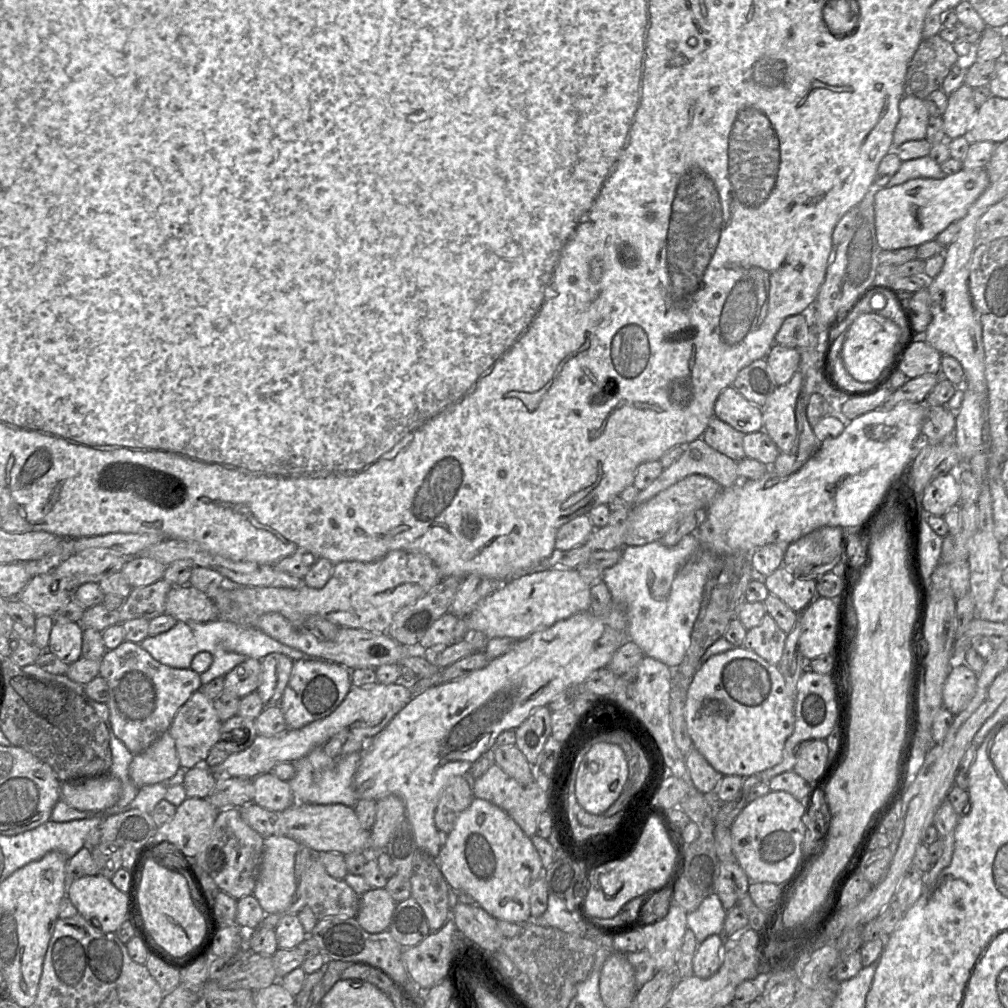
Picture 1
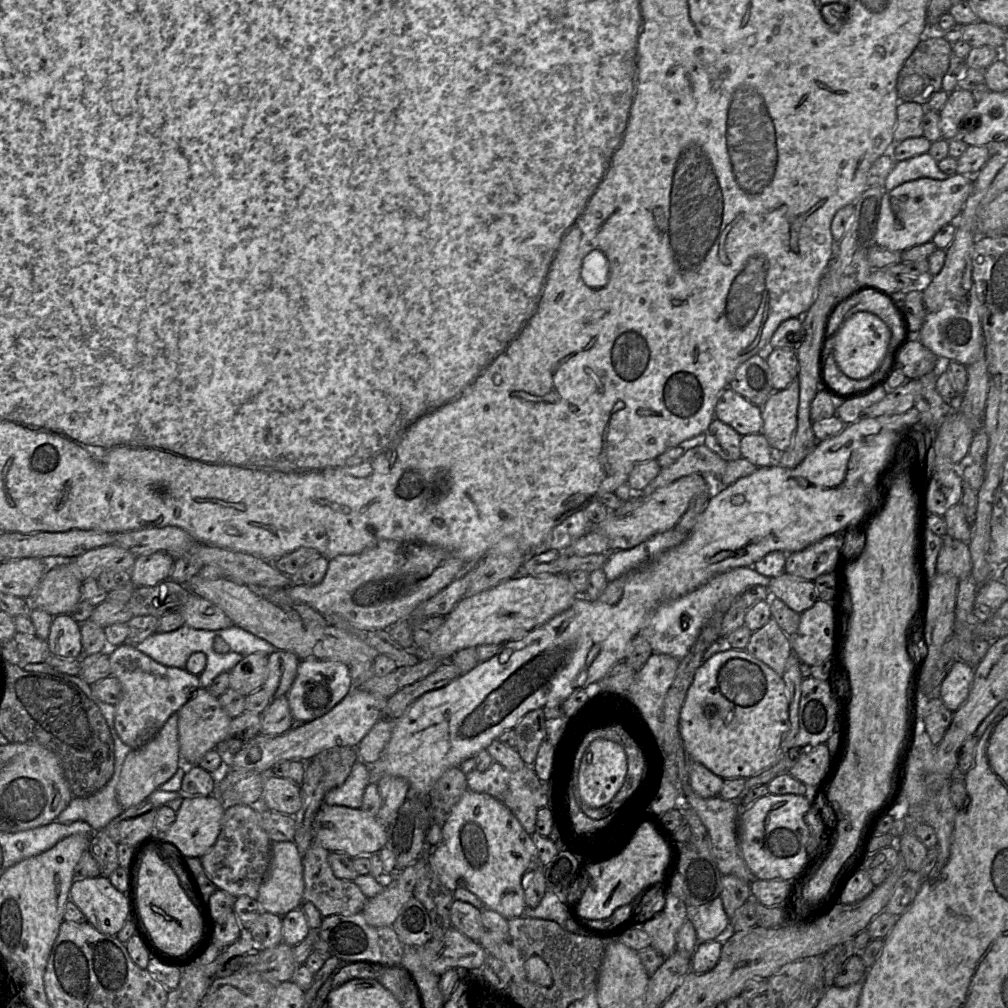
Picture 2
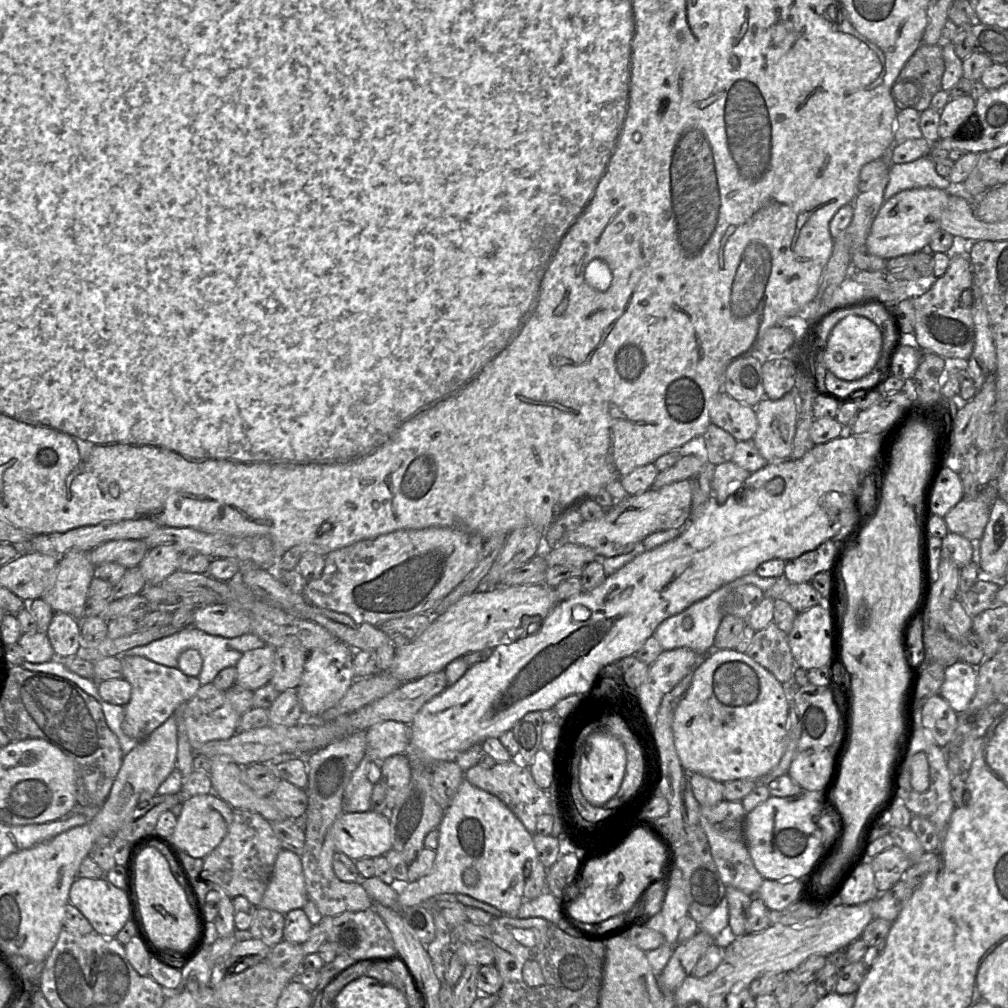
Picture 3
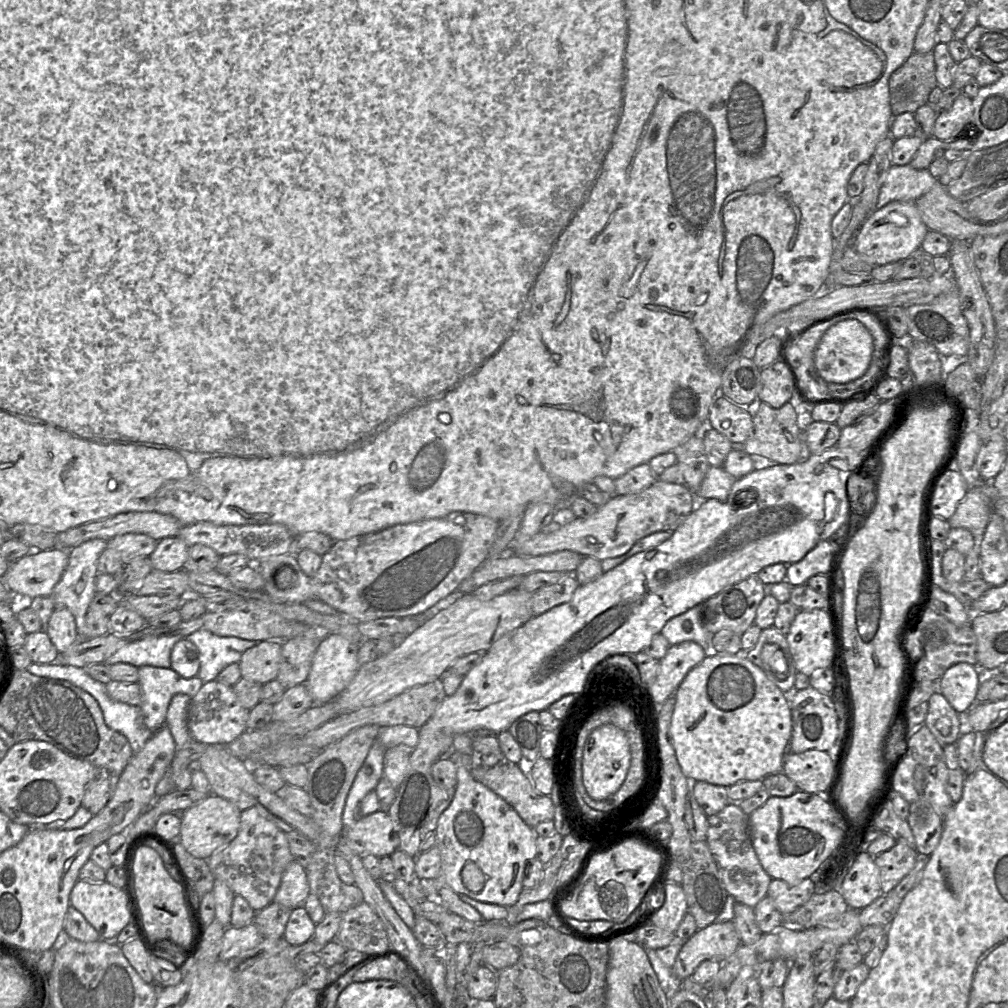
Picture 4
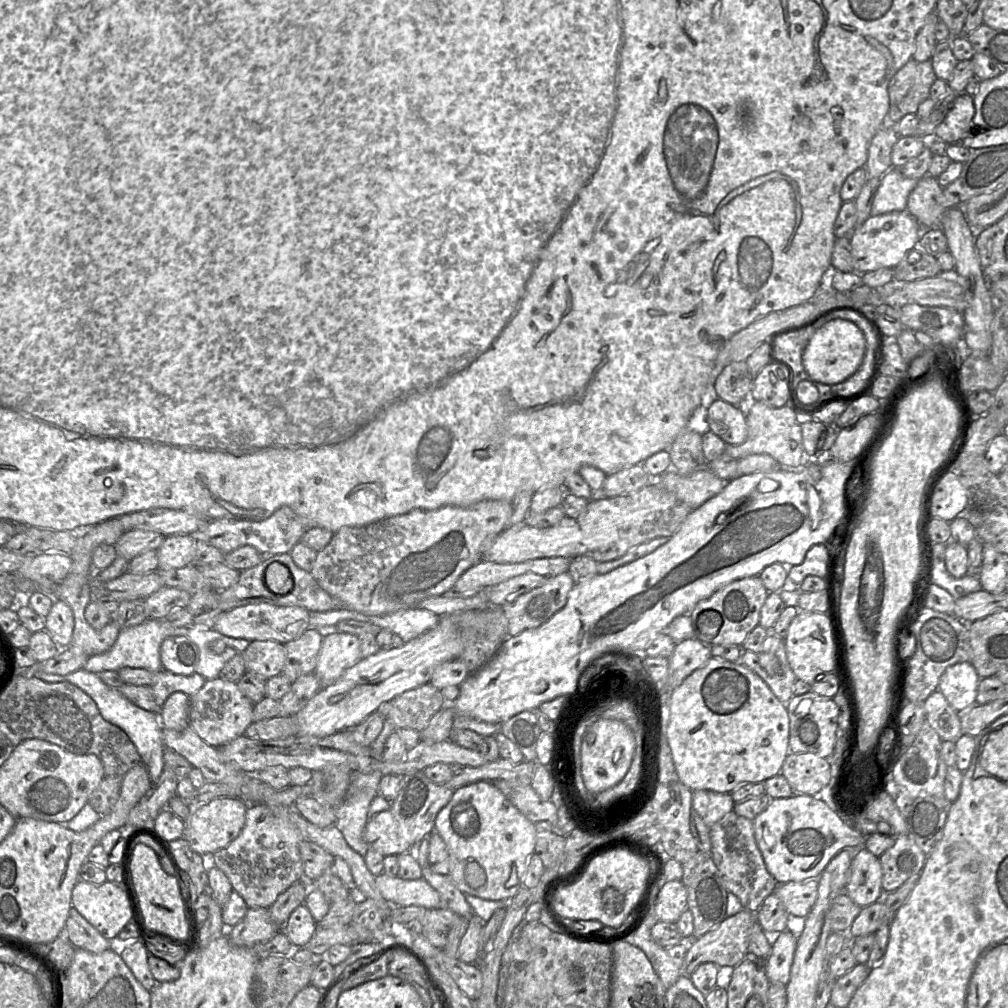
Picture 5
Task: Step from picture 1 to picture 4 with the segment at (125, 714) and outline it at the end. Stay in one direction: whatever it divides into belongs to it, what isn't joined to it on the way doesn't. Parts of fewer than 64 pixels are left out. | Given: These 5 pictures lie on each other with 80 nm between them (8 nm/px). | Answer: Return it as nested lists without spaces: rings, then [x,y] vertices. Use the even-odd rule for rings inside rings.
[[[141,666],[138,675],[142,691],[139,707],[143,723],[151,731],[165,724],[168,706],[174,695],[185,694],[192,698],[204,684],[198,676],[183,678],[171,668]]]

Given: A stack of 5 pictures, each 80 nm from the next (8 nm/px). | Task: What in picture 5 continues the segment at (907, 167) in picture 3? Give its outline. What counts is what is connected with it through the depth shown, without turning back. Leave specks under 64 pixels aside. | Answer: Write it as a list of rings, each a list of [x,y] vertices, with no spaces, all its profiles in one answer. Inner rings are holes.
[[[892,167],[880,179],[870,215],[877,216],[894,211],[906,211],[908,197],[918,181],[904,176],[900,169]]]

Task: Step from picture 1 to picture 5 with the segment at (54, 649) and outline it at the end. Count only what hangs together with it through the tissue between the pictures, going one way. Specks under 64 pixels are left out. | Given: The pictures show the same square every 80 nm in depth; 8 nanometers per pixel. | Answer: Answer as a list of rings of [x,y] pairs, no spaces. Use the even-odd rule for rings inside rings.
[[[55,599],[46,616],[45,630],[60,648],[71,645],[74,630],[74,615],[71,607],[61,599]]]

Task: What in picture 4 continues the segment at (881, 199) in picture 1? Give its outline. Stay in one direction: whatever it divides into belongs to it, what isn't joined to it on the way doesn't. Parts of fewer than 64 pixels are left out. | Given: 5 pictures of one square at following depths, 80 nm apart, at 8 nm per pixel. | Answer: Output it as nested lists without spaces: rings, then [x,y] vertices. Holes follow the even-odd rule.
[[[892,201],[869,214],[857,234],[854,248],[871,265],[903,261],[921,248],[928,230],[915,201]]]

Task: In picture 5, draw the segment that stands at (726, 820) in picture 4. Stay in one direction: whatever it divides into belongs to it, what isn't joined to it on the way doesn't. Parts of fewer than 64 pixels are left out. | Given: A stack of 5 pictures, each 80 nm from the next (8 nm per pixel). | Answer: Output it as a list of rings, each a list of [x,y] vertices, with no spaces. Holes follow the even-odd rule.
[[[727,813],[709,829],[711,856],[728,892],[740,900],[743,909],[756,913],[764,899],[776,889],[778,882],[768,872],[754,837],[753,820]]]

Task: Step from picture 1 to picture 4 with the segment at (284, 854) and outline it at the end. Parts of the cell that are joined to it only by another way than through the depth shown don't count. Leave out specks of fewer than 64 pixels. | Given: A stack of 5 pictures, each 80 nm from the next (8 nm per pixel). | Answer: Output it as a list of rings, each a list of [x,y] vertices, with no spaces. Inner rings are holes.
[[[293,859],[285,868],[274,901],[290,909],[303,906],[309,895],[309,883],[305,869]]]

